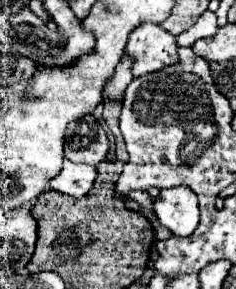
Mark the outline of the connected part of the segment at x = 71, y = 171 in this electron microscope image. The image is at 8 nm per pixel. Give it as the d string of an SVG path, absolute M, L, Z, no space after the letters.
M64 159L62 171L50 181L48 191L58 191L64 195L70 195L74 199L84 197L96 179L96 169L90 165L76 165L68 159Z

